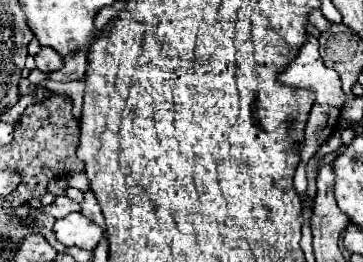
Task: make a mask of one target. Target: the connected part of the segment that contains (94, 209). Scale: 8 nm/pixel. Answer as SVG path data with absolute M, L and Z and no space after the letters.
M90 189L84 193L84 201L80 205L82 205L82 215L84 217L88 217L90 221L94 221L102 229L106 227L104 225L104 217L102 217L102 209L100 209L100 205L98 205L98 201L96 201L96 197L94 197L94 193Z

